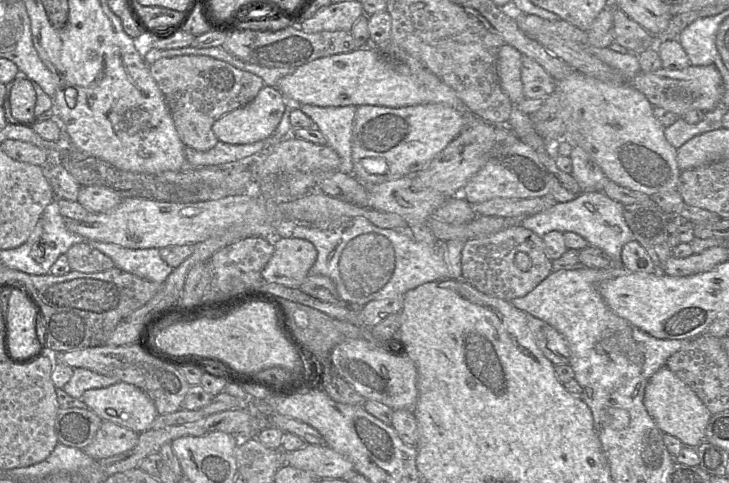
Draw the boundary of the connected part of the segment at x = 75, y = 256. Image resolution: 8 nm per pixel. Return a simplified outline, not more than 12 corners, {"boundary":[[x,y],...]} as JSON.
{"boundary":[[83,242],[66,256],[74,271],[115,267],[110,257]]}

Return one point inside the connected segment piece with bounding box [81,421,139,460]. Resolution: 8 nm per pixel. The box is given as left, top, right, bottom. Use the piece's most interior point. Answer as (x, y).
(111, 439)

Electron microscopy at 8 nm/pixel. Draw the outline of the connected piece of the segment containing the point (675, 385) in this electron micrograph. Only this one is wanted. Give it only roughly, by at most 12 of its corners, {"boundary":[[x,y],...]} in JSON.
{"boundary":[[668,367],[644,406],[665,434],[698,447],[712,414]]}

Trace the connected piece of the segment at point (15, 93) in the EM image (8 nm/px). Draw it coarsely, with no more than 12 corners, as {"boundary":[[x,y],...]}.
{"boundary":[[28,77],[5,84],[12,117],[20,123],[36,122],[37,96]]}

